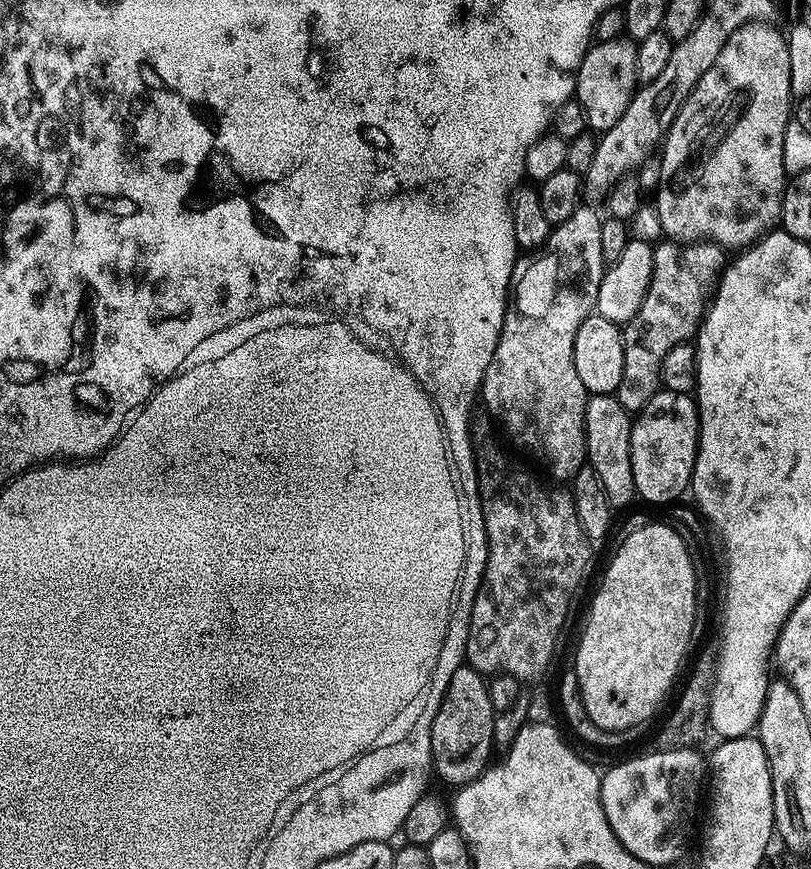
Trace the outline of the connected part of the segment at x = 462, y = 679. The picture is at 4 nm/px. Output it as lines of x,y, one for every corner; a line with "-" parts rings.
461,666
450,674
450,682
446,685
442,702
436,705
434,722
430,726
430,750
432,751
432,768
448,784
463,786
478,779
493,759
494,722
497,711
490,702
488,680
474,668

